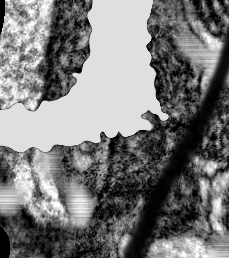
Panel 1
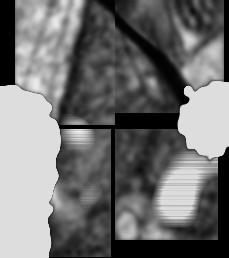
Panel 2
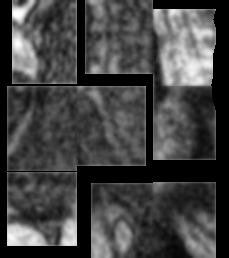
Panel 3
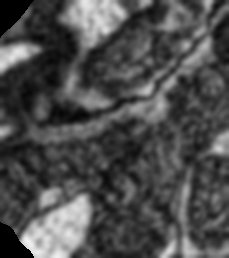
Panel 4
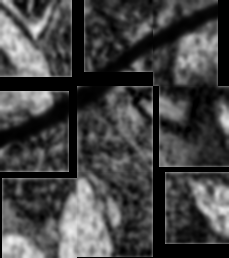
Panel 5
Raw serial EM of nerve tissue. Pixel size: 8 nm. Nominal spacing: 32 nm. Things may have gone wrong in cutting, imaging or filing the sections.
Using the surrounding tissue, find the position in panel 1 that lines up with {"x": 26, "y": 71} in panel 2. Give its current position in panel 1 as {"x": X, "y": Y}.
{"x": 2, "y": 74}

